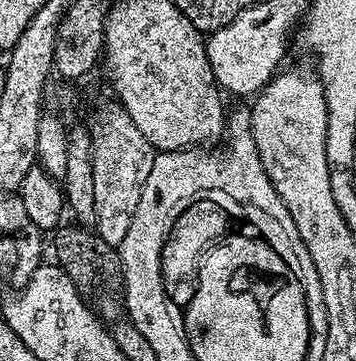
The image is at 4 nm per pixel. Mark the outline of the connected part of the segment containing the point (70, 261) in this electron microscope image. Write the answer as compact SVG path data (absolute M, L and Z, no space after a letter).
M62 225L53 232L54 255L57 266L62 268L64 273L76 285L81 293L82 300L89 303L95 312L114 311L123 306L124 288L122 286L122 262L118 256L118 248L108 245L98 236L97 230L87 229L82 225L66 227Z

